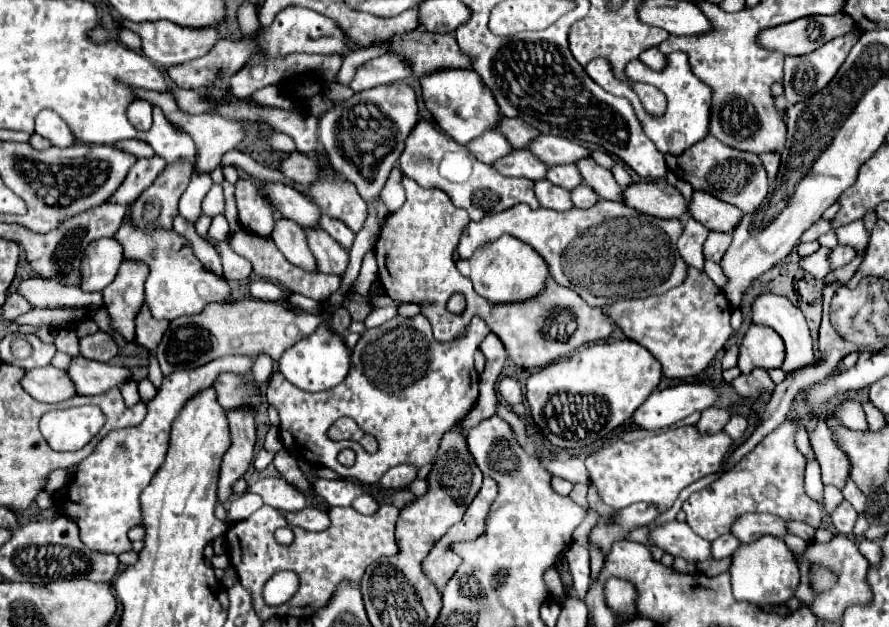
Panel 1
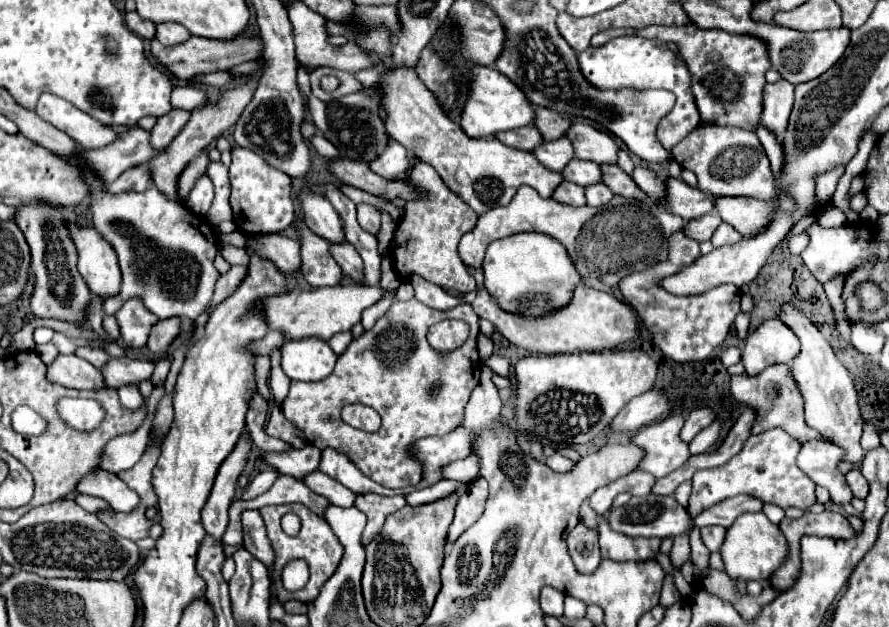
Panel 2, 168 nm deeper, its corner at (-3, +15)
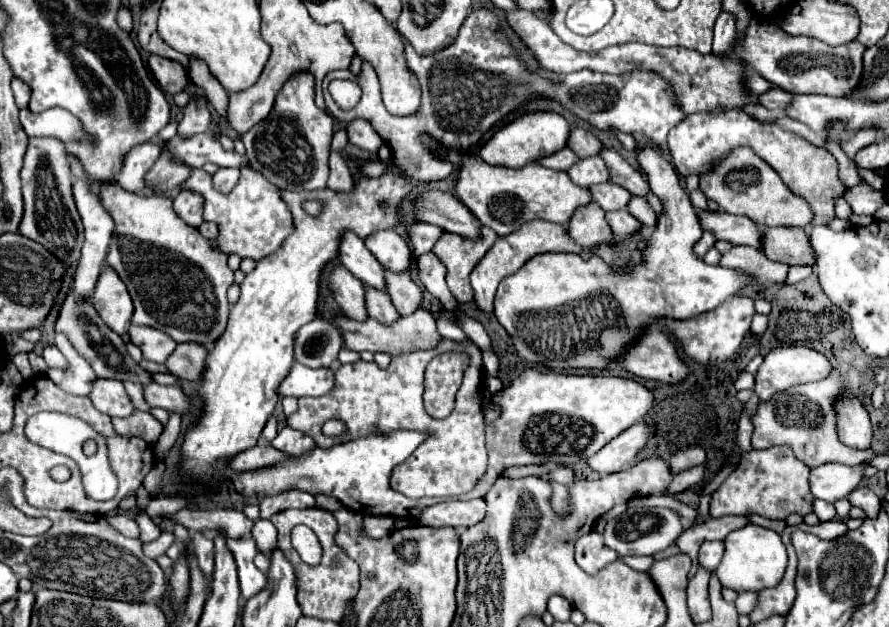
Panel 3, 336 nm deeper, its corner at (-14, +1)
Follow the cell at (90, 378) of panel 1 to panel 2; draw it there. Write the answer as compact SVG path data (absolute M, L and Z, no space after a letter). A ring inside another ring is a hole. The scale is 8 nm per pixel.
M111 358L107 366L101 368L107 386L121 388L127 384L139 384L149 380L153 374L153 362L149 360L135 360L135 358Z

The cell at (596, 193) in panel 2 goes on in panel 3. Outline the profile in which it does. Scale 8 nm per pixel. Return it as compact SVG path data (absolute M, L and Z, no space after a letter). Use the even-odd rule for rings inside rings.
M614 210L614 212L606 212L606 222L610 224L612 232L626 238L626 234L634 234L638 232L638 228L642 226L628 210Z

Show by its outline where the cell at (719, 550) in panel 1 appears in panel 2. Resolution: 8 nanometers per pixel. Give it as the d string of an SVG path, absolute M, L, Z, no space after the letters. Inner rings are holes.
M707 526L707 528L701 528L701 540L703 544L709 548L709 552L719 552L723 540L725 540L725 528L719 528L719 526Z

